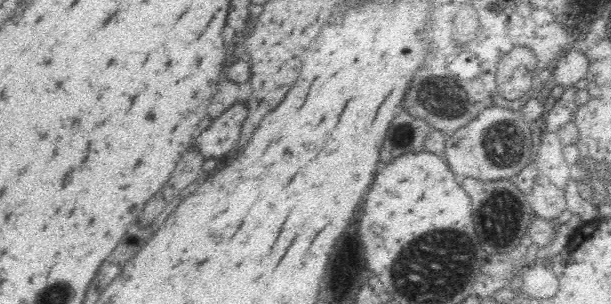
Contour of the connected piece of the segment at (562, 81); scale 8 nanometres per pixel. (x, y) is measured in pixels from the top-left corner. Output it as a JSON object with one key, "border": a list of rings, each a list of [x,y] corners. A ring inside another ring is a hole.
{"border":[[[577,50],[565,52],[562,57],[557,60],[557,66],[553,68],[553,73],[547,78],[546,85],[559,85],[566,92],[574,91],[579,86],[584,84],[585,76],[588,72],[589,61],[583,53]]]}

